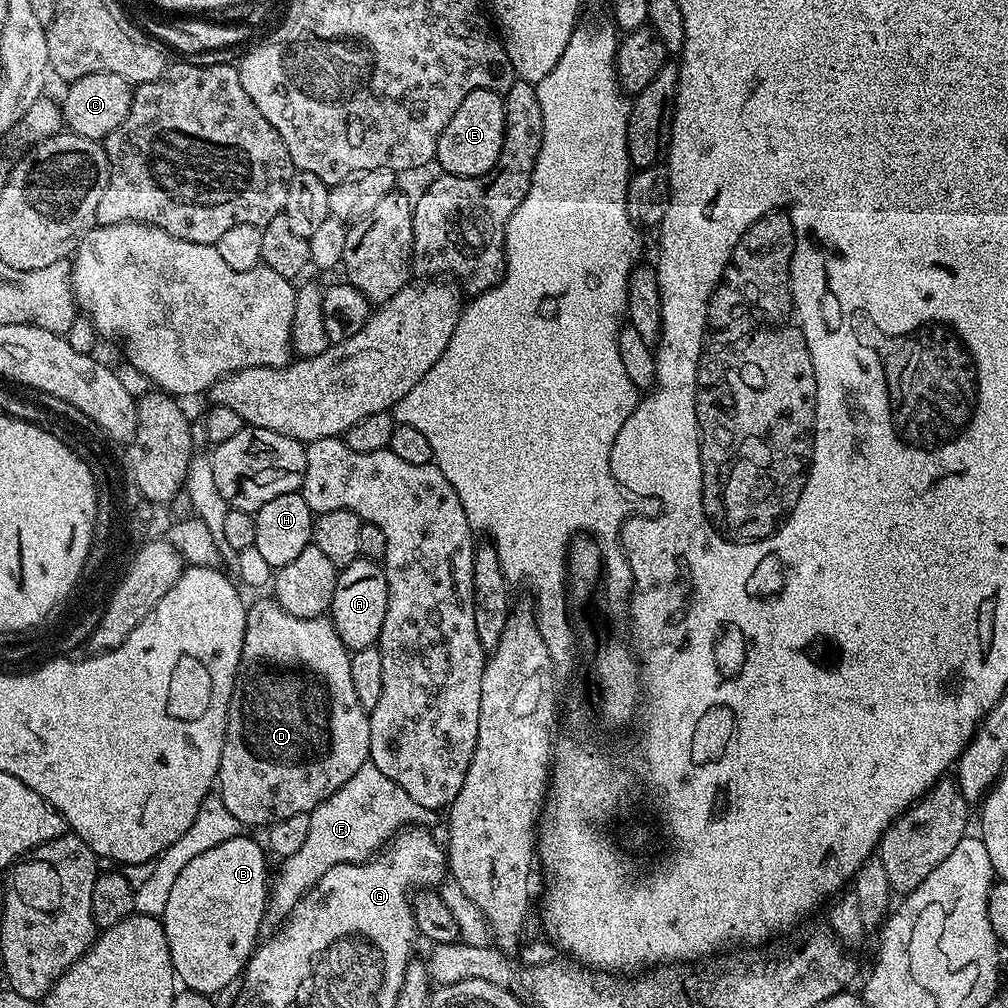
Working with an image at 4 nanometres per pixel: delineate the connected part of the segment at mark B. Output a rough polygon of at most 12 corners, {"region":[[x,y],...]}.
{"region":[[247,834],[182,866],[162,923],[176,979],[241,979],[268,908]]}

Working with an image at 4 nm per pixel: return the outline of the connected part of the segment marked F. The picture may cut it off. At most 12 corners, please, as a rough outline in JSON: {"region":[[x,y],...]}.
{"region":[[378,766],[308,813],[274,888],[303,894],[339,864],[372,859],[402,828],[431,825]]}

